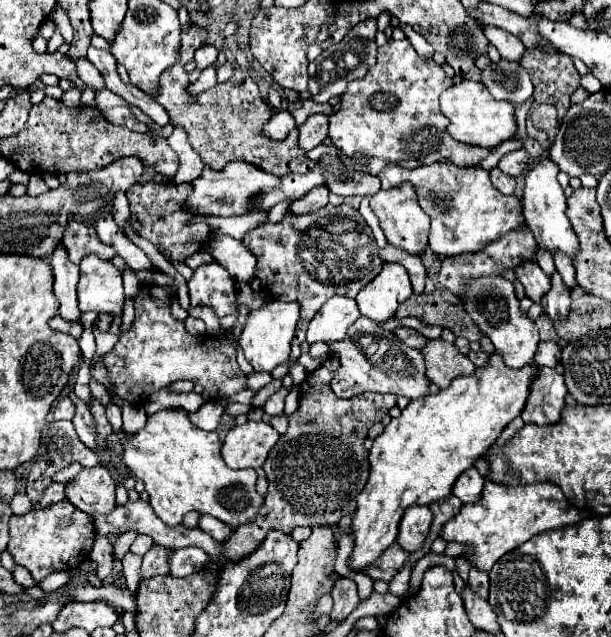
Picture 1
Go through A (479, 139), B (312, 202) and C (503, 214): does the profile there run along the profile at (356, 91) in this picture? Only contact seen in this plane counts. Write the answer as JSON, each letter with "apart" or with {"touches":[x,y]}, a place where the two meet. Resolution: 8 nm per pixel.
{"A":{"touches":[448,124]},"B":"apart","C":{"touches":[463,167]}}

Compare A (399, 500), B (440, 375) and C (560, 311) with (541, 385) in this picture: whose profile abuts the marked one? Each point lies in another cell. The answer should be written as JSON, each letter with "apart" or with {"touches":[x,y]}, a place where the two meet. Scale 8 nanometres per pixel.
{"A":{"touches":[528,390]},"B":"apart","C":"apart"}

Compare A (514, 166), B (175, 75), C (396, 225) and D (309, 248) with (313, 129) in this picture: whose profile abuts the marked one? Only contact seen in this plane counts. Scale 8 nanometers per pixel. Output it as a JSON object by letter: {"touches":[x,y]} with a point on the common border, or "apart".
{"A":"apart","B":{"touches":[298,144]},"C":"apart","D":"apart"}

